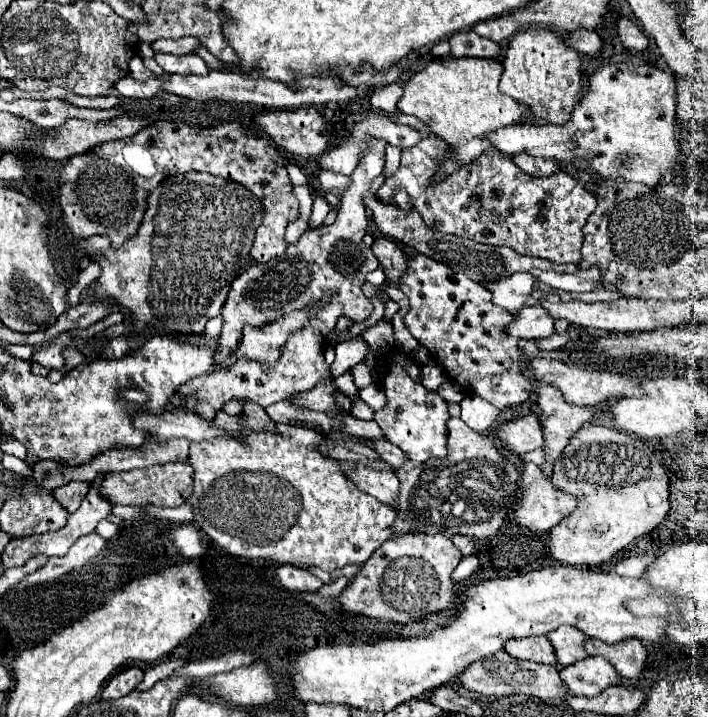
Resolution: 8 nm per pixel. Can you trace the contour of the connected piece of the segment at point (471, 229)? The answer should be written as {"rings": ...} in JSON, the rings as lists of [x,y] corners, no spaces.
{"rings":[[[425,136],[417,146],[403,150],[401,168],[379,188],[379,200],[389,204],[393,190],[403,186],[411,196],[413,208],[417,208],[425,224],[437,232],[471,238],[481,244],[507,246],[517,254],[537,256],[557,264],[577,264],[581,260],[583,226],[597,206],[597,198],[585,186],[579,186],[567,172],[557,172],[549,178],[523,174],[509,156],[497,150],[483,152],[441,184],[431,186],[447,148],[443,140]]]}

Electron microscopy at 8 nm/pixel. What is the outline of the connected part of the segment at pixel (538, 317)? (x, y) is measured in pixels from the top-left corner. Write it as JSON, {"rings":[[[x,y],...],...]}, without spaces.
{"rings":[[[523,306],[515,312],[515,322],[507,326],[507,334],[519,340],[539,340],[555,334],[555,320],[539,306]]]}

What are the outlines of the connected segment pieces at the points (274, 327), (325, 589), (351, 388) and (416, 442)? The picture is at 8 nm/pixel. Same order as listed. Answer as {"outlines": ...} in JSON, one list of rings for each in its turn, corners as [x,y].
{"outlines":[[[[297,310],[297,312],[291,312],[283,318],[267,324],[263,330],[245,328],[241,346],[227,360],[227,366],[231,366],[231,362],[235,362],[237,358],[251,358],[251,360],[261,362],[265,368],[271,368],[279,360],[281,346],[285,344],[285,340],[297,328],[305,326],[307,316],[309,316],[309,310]]],[[[338,578],[335,582],[322,586],[319,589],[319,595],[323,598],[338,597],[351,580],[353,580],[353,578]]],[[[348,370],[343,375],[335,378],[334,385],[342,392],[345,392],[350,398],[355,398],[358,395],[359,390],[353,382],[351,370]]],[[[385,360],[383,370],[383,390],[387,394],[387,406],[375,412],[375,422],[383,430],[385,438],[399,446],[409,460],[427,462],[429,458],[447,456],[447,402],[437,392],[427,392],[415,380],[411,380],[403,368],[389,368],[391,360]]]]}

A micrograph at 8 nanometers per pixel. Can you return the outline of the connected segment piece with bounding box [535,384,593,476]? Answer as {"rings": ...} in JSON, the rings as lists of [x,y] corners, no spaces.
{"rings":[[[541,384],[537,388],[537,400],[539,406],[539,422],[543,426],[543,452],[545,452],[545,464],[541,464],[543,474],[553,474],[553,464],[561,456],[563,448],[567,446],[569,438],[591,420],[593,410],[585,406],[571,406],[563,400],[561,392],[549,384]]]}

